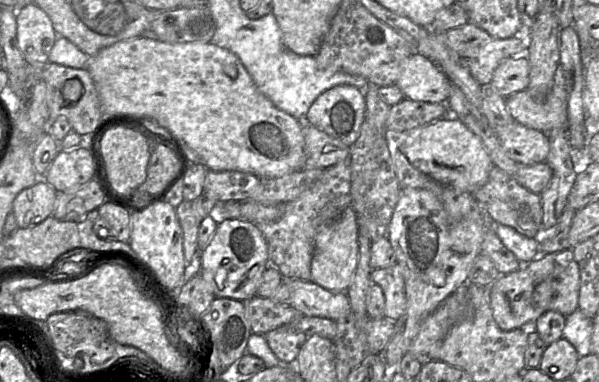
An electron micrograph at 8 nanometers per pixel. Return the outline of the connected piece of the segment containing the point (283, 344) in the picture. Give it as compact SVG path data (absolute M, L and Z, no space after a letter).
M281 326L264 334L276 357L284 365L294 365L298 353L307 340L307 335L290 326Z

